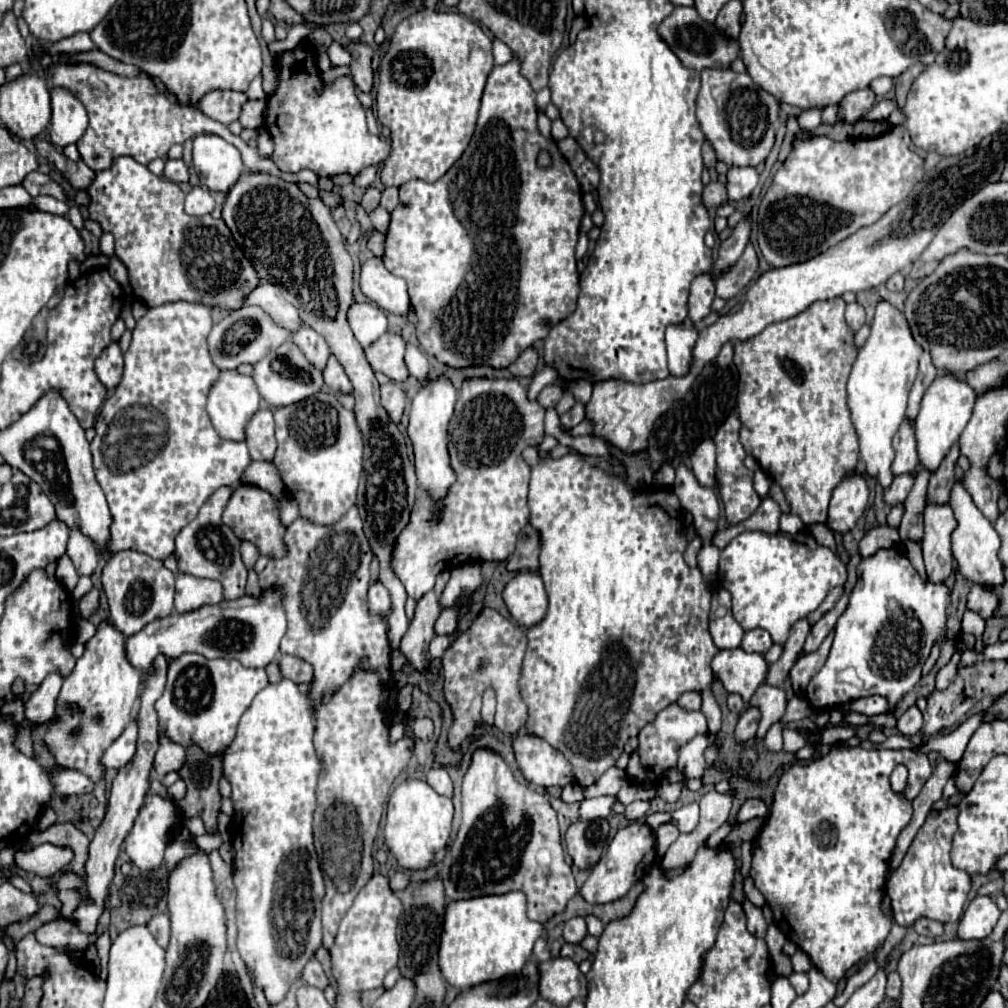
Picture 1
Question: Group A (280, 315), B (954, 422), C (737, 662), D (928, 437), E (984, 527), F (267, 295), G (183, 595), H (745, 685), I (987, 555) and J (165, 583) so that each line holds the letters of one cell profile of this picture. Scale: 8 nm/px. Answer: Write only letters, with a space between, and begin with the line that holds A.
A F
B D
C H
E I
G
J

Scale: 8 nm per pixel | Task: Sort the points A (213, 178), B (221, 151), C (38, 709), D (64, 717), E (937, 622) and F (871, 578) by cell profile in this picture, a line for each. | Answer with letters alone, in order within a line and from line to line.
A B
C
D
E F

